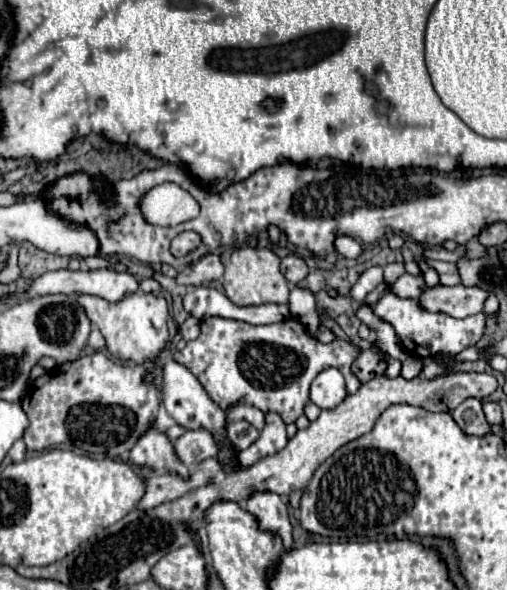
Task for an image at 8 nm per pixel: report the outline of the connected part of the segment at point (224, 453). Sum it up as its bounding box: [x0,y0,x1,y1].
[162,359,242,473]

